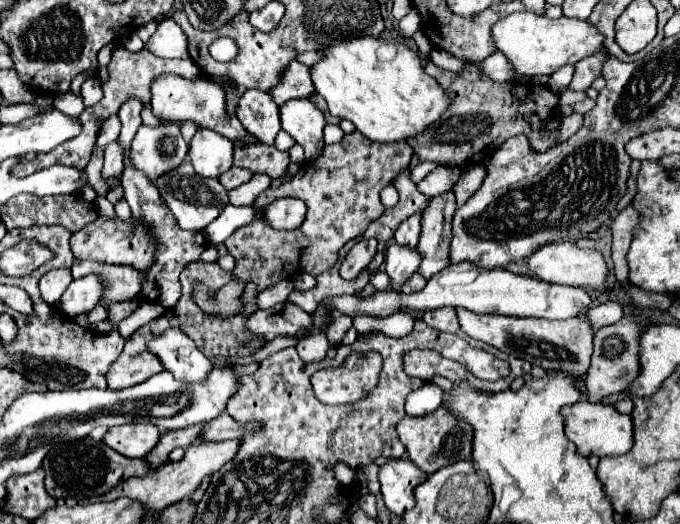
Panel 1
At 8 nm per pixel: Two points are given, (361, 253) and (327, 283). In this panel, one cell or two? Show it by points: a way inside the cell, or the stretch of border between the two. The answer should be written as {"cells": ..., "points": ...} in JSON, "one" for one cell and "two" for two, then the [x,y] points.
{"cells":"two","points":[[355,240],[355,246],[346,254],[346,257],[342,260],[342,263],[340,264],[339,275],[344,280],[347,281],[356,280]]}

